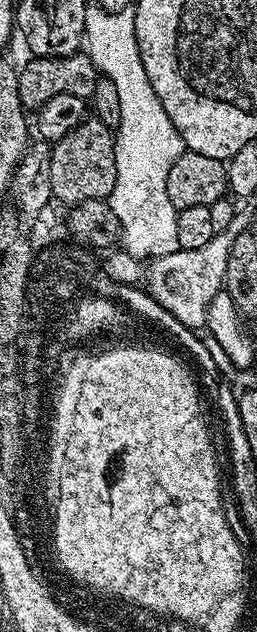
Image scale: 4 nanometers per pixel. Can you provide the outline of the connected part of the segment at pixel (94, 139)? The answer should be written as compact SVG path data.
M85 118L51 145L50 186L58 201L75 206L87 200L108 200L116 181L116 137L100 120Z

